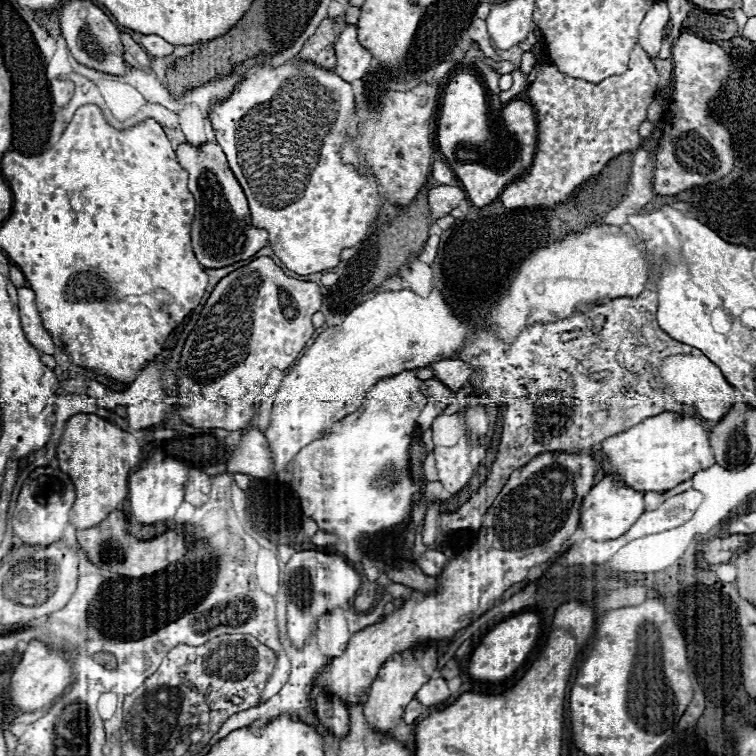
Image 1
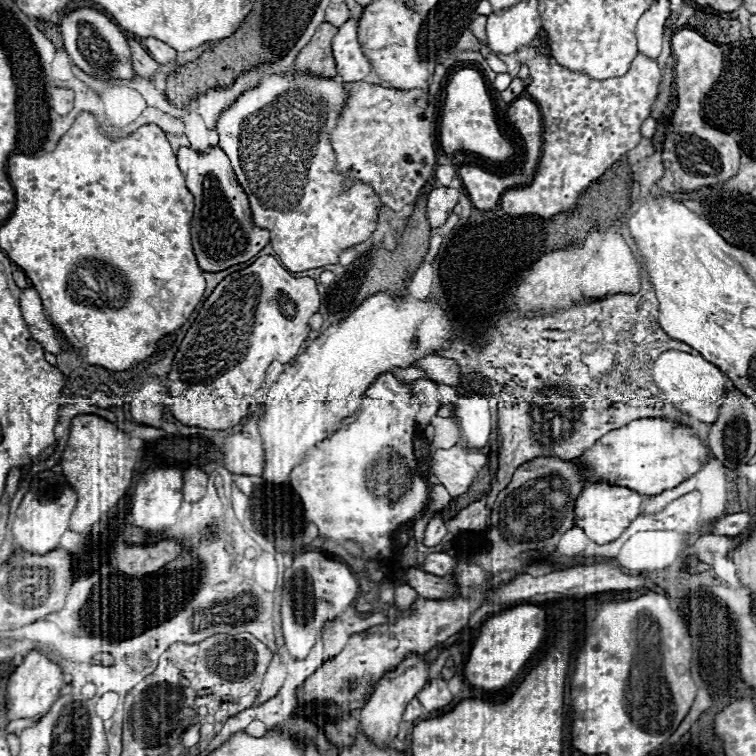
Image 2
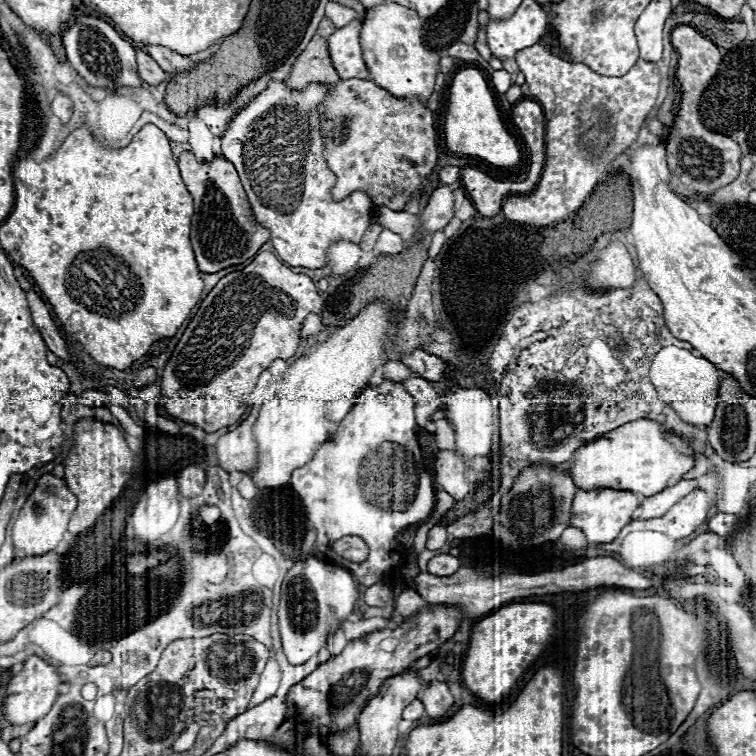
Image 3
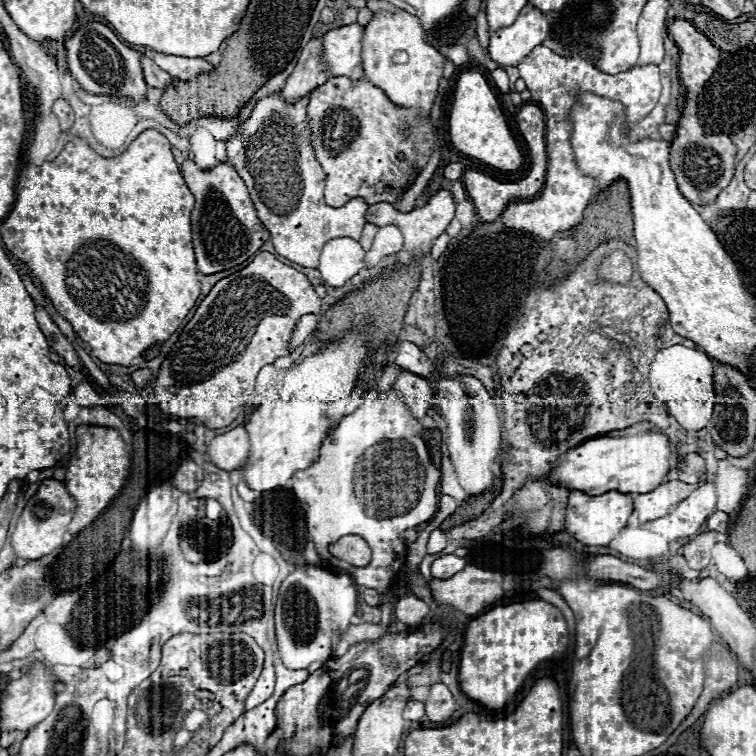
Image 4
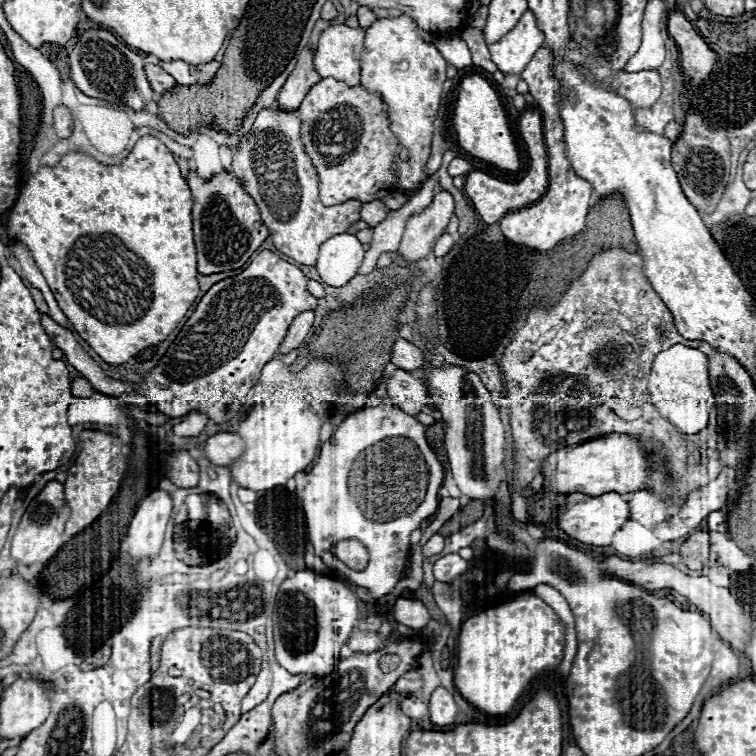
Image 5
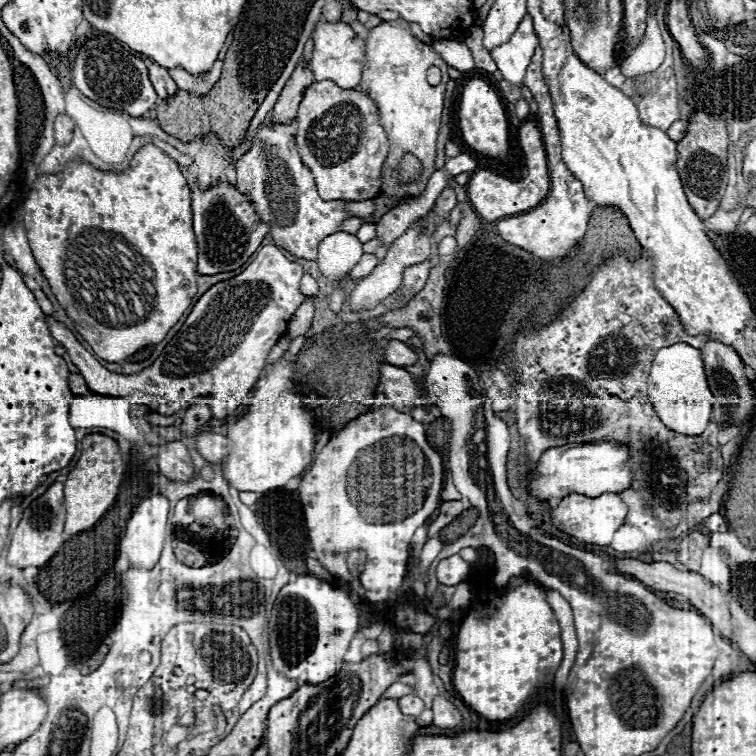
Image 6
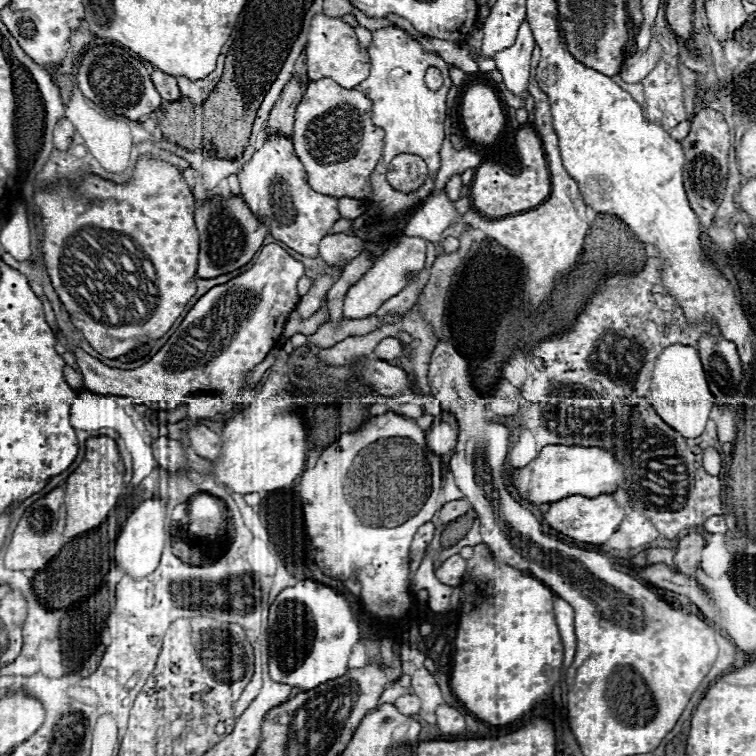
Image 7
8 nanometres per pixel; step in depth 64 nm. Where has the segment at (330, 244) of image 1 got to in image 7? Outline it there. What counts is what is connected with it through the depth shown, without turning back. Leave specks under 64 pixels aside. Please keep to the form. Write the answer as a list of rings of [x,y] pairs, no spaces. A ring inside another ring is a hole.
[[[274,134],[266,136],[264,146],[254,152],[254,156],[238,172],[240,194],[250,206],[250,210],[266,224],[270,234],[302,256],[316,258],[318,242],[332,230],[332,226],[342,218],[338,212],[338,200],[314,192],[306,180],[302,162],[294,154],[290,136]]]

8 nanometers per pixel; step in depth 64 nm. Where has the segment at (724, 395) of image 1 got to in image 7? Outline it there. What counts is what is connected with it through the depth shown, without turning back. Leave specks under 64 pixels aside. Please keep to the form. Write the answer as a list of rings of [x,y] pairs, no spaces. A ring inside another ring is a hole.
[[[672,344],[664,348],[664,352],[658,356],[652,384],[648,392],[648,402],[658,412],[658,416],[676,432],[680,432],[686,438],[696,438],[704,432],[708,414],[712,408],[712,396],[708,390],[706,374],[702,370],[702,362],[698,356],[698,350],[694,346],[682,346]]]

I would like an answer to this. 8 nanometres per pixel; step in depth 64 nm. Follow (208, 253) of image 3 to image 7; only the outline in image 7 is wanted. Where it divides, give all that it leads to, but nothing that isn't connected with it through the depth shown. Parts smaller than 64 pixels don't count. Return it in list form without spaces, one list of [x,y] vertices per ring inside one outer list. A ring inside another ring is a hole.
[[[242,196],[208,198],[204,204],[196,204],[194,222],[200,234],[200,258],[196,272],[200,278],[216,278],[242,268],[260,250],[264,236],[268,234],[268,228],[256,220]]]

